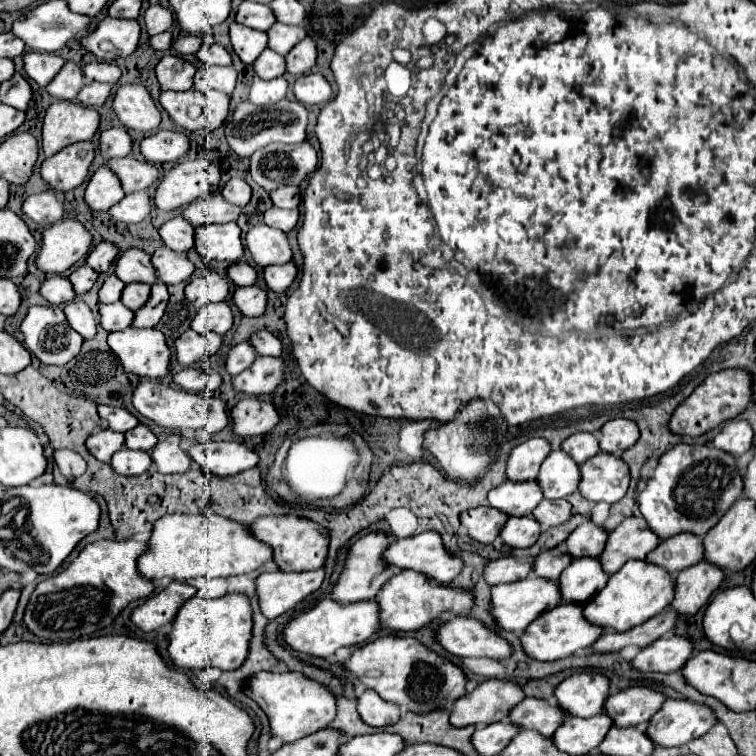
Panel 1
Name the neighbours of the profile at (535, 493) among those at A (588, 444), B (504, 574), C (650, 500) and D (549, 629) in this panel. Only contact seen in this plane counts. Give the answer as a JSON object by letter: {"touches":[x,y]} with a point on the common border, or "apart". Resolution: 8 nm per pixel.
{"A":"apart","B":"apart","C":"apart","D":"apart"}

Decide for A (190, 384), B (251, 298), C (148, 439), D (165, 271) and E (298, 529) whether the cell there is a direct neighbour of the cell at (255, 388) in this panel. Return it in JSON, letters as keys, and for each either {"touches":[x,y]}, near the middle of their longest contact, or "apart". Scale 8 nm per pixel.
{"A":"apart","B":"apart","C":"apart","D":"apart","E":"apart"}

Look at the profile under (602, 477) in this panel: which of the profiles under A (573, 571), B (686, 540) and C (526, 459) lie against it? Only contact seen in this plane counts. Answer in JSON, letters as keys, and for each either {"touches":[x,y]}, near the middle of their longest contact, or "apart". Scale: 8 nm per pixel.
{"A":"apart","B":"apart","C":"apart"}

